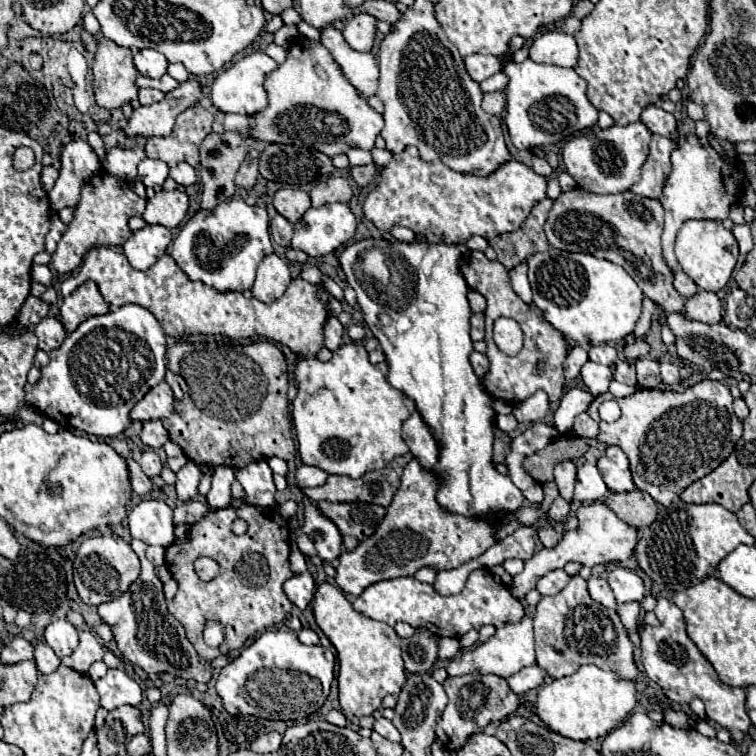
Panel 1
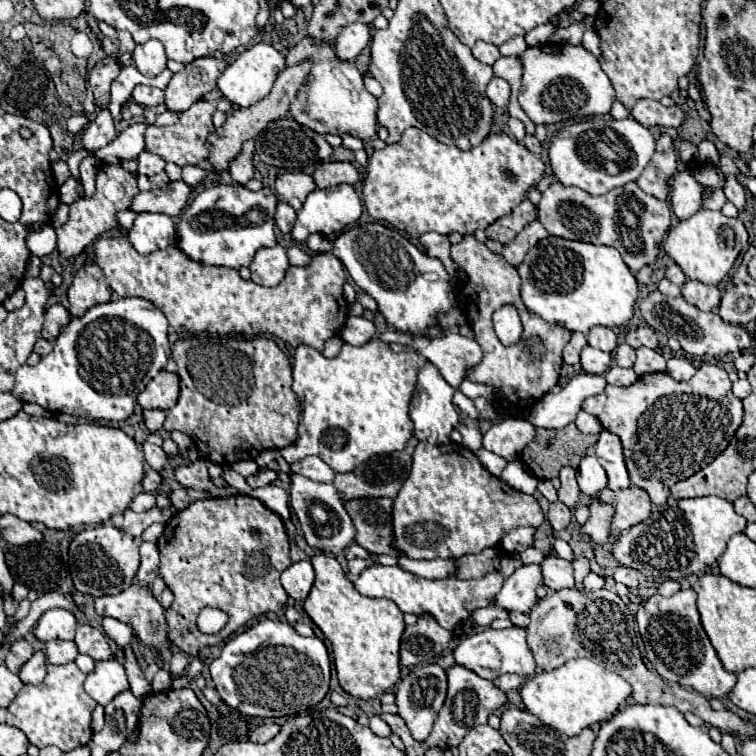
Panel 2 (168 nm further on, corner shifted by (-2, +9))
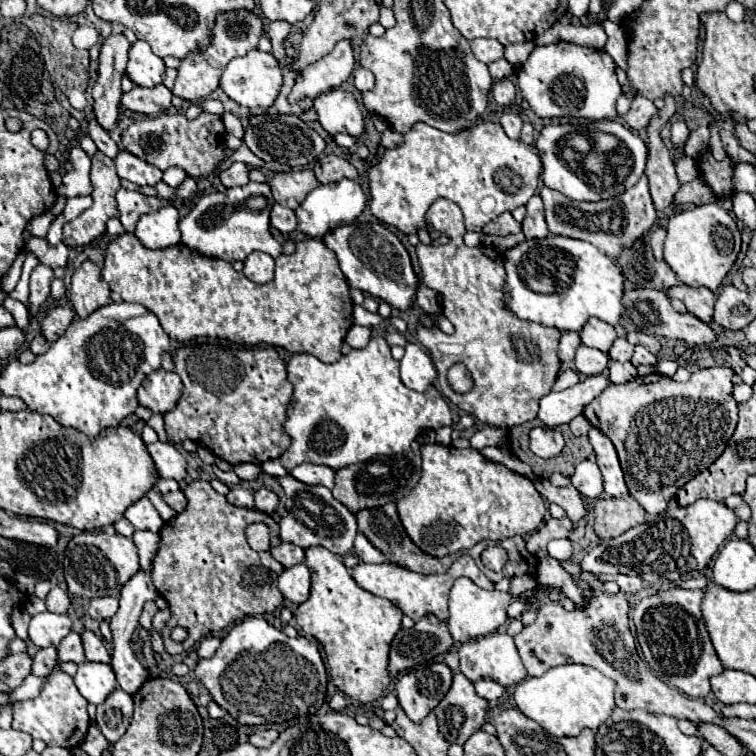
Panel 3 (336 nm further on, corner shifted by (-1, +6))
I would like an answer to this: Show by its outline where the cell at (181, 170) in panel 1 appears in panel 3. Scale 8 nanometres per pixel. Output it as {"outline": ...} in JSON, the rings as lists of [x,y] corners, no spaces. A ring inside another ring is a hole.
{"outline":[[[171,167],[171,169],[163,171],[163,181],[165,181],[167,185],[171,185],[171,187],[179,187],[179,183],[183,183],[185,177],[187,177],[185,171],[179,169],[179,167]]]}

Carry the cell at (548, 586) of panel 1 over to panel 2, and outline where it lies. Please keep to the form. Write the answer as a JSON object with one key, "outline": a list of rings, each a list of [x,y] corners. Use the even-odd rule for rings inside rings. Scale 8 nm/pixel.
{"outline":[[[548,556],[542,562],[542,576],[544,576],[544,586],[548,586],[550,590],[562,590],[574,586],[572,564],[562,558]]]}

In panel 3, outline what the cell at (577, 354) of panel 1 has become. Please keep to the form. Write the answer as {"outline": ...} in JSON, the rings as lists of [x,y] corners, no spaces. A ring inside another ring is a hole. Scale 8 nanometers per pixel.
{"outline":[[[563,331],[563,333],[561,333],[561,341],[559,341],[559,359],[565,361],[565,363],[571,363],[579,345],[581,345],[579,333]]]}

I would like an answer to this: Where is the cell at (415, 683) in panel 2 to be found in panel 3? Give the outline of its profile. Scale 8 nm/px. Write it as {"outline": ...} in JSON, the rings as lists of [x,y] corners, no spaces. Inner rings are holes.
{"outline":[[[433,663],[425,669],[415,669],[399,677],[395,691],[399,705],[411,721],[421,721],[447,695],[453,673],[447,663]]]}

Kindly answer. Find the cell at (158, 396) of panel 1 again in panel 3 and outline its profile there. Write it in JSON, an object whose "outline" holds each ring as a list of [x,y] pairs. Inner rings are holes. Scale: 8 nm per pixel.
{"outline":[[[159,369],[141,383],[137,391],[137,399],[143,407],[151,409],[153,413],[169,413],[175,409],[177,401],[181,399],[183,383],[177,373],[169,373]]]}

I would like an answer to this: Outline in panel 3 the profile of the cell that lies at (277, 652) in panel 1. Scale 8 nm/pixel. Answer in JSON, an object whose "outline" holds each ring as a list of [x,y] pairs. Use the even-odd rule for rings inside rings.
{"outline":[[[249,617],[237,623],[213,657],[197,661],[195,675],[213,701],[243,725],[307,719],[323,705],[327,691],[327,671],[317,643],[303,635],[291,639],[263,617]]]}

